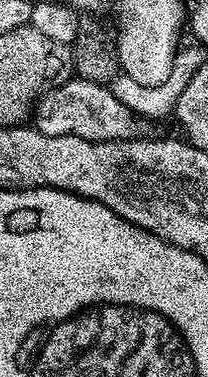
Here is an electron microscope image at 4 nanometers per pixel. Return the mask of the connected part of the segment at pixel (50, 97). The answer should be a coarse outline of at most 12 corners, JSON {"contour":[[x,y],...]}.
{"contour":[[80,77],[35,100],[47,137],[135,139],[142,120]]}

